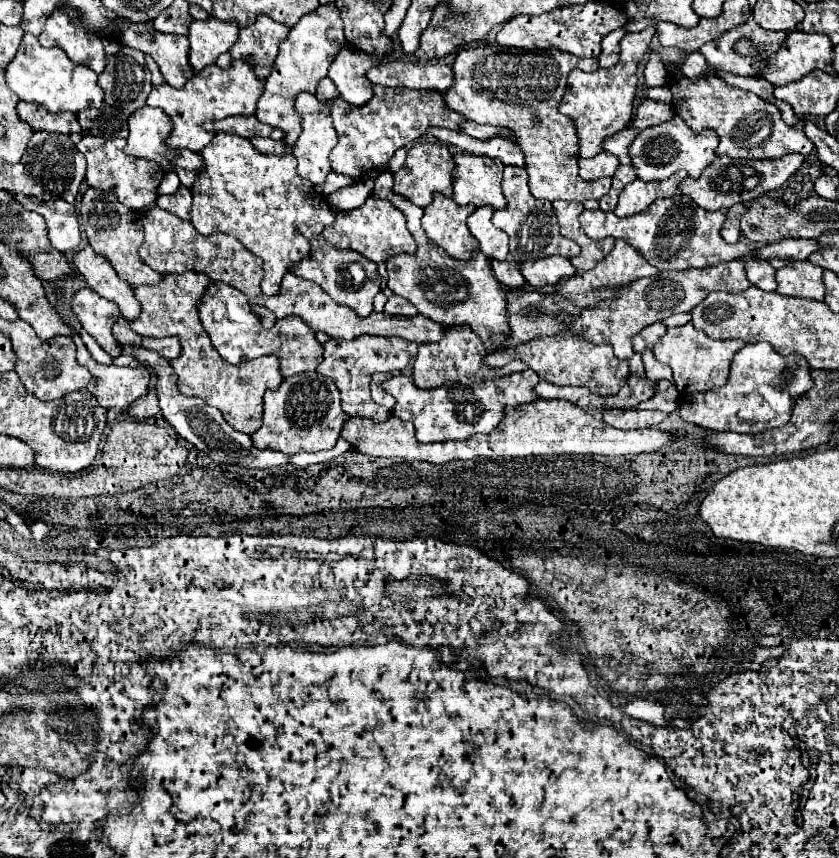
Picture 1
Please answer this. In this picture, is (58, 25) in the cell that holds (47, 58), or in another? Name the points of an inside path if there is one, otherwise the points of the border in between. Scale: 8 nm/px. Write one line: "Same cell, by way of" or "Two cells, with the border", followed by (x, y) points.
Two cells, with the border (37, 36), (39, 43), (43, 47), (60, 47), (71, 61), (90, 67), (98, 76)

